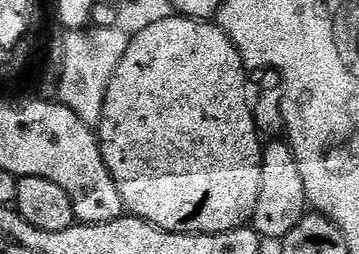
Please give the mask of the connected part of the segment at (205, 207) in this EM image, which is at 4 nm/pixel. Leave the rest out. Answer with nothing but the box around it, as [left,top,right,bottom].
[99,16,263,232]

